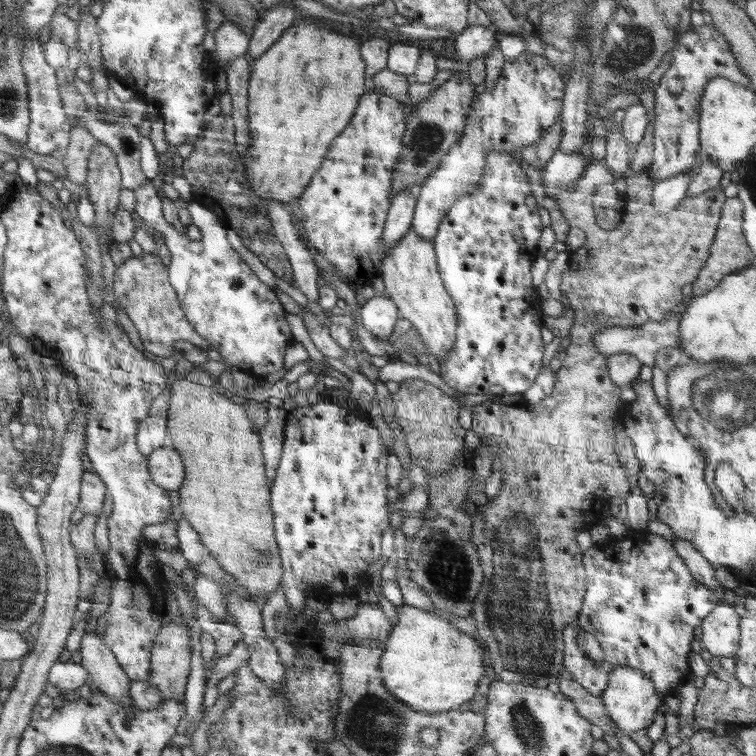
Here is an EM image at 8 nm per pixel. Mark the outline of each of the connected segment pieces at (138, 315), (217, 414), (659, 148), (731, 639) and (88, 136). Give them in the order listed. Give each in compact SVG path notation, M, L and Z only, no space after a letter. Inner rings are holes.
M143 252L140 256L133 255L117 268L114 279L116 300L136 326L145 350L158 357L168 357L174 353L173 346L177 340L186 340L204 350L212 348L187 319L171 282L168 266L158 254Z
M186 378L173 382L169 395L170 407L167 411L168 445L175 449L186 464L184 487L180 489L182 502L179 504L183 515L192 528L200 535L200 540L210 556L220 568L232 574L238 584L251 595L270 594L280 586L282 565L278 548L274 542L272 510L270 510L270 486L264 476L263 450L260 438L252 430L252 422L238 404L226 400L223 394L212 388L194 383Z
M706 23L700 27L691 26L686 32L677 36L675 47L671 50L672 60L668 70L654 92L654 155L649 170L654 180L666 180L676 174L686 174L694 170L694 166L702 164L705 156L701 152L699 141L698 116L700 116L700 98L710 80L722 78L732 83L750 88L751 78L741 68L736 55L732 53L726 37L714 27Z
M719 603L715 610L700 623L702 644L707 657L732 657L738 651L738 614L730 604Z
M76 120L71 134L71 144L65 150L64 162L68 166L69 179L80 186L87 186L91 164L91 154L99 140L82 124Z

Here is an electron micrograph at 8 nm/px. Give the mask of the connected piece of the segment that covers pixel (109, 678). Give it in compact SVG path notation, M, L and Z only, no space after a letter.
M85 632L80 653L83 658L81 663L92 673L92 682L112 701L134 708L131 678L124 672L119 657L112 652L106 640L96 632Z

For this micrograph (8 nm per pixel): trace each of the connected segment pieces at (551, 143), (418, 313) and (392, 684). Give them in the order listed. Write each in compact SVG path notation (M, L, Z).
M556 119L556 123L548 127L546 133L540 137L540 140L528 147L520 149L520 163L524 162L534 166L537 170L547 166L547 162L558 151L558 144L562 138L561 119Z
M410 228L408 234L400 238L388 252L379 272L384 280L385 294L394 300L399 318L406 318L412 324L431 359L444 360L456 343L459 313L440 276L433 240L422 240Z
M399 603L396 626L383 644L380 675L384 687L400 702L416 711L439 713L458 709L470 701L478 688L478 680L485 675L484 647L480 641L457 630L444 612L432 612Z

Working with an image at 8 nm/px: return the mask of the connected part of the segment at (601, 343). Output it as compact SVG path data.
M682 308L675 312L674 316L670 316L669 320L660 320L658 322L646 322L641 327L608 327L604 329L598 329L592 337L592 342L596 346L596 350L604 356L615 355L620 352L632 353L643 364L653 367L656 365L656 352L660 348L668 348L668 346L677 347L680 345L680 324L683 320L683 312L685 308Z

